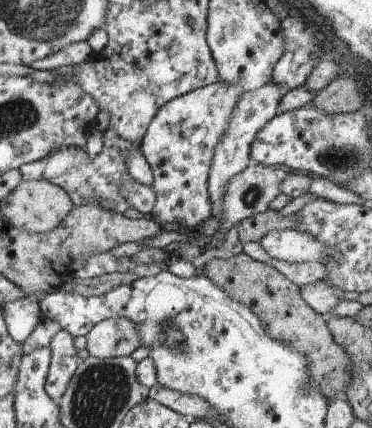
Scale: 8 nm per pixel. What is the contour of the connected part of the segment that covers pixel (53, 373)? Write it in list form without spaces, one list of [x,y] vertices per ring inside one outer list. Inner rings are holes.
[[[62,330],[51,342],[52,365],[49,369],[48,381],[46,384],[47,394],[60,404],[65,396],[69,383],[73,380],[75,372],[81,363],[77,348],[73,344],[73,335]]]

